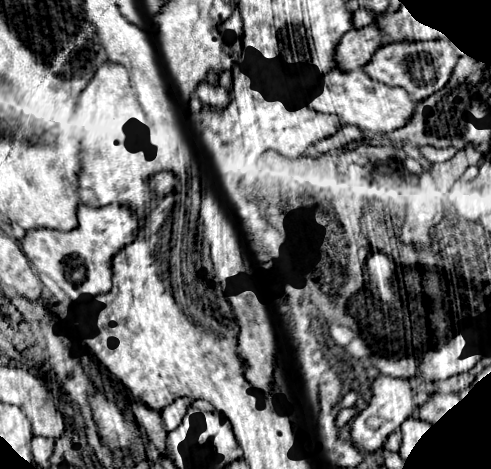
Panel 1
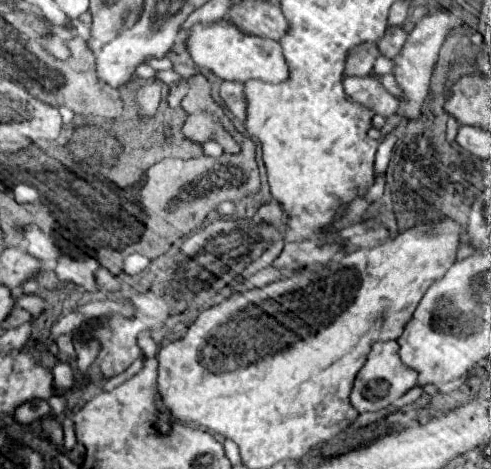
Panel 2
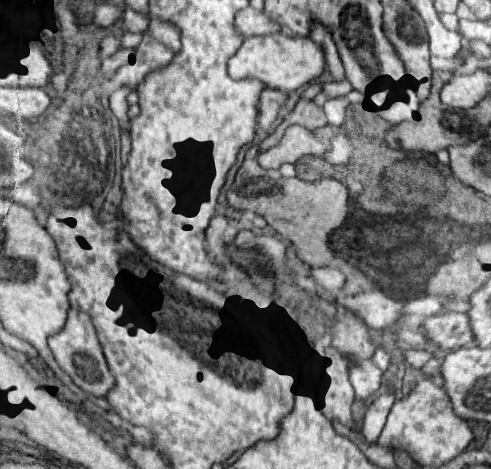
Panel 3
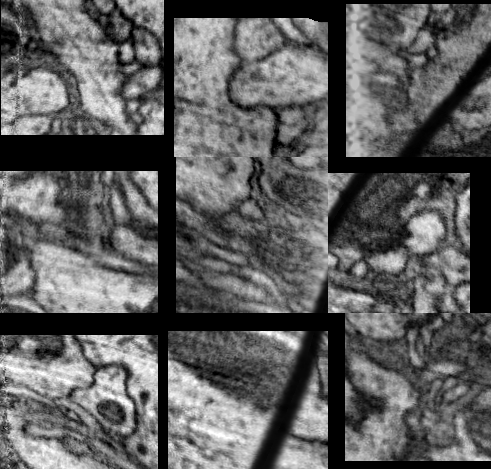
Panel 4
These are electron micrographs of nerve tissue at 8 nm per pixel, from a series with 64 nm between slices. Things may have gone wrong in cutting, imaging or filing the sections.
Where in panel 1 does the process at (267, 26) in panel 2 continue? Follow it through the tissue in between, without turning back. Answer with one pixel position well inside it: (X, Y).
(359, 45)

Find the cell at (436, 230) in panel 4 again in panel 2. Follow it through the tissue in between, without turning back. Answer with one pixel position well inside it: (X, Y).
(36, 243)

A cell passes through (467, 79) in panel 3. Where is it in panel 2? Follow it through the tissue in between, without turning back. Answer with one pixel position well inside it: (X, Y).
(56, 46)

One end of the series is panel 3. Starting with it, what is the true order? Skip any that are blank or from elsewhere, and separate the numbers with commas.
3, 2, 4, 1

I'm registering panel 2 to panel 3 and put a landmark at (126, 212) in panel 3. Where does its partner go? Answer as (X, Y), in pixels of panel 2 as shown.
(367, 233)

